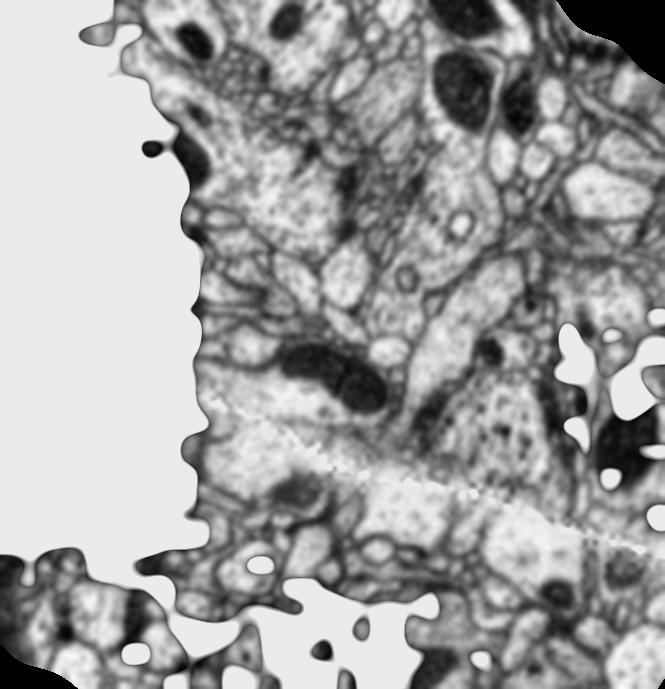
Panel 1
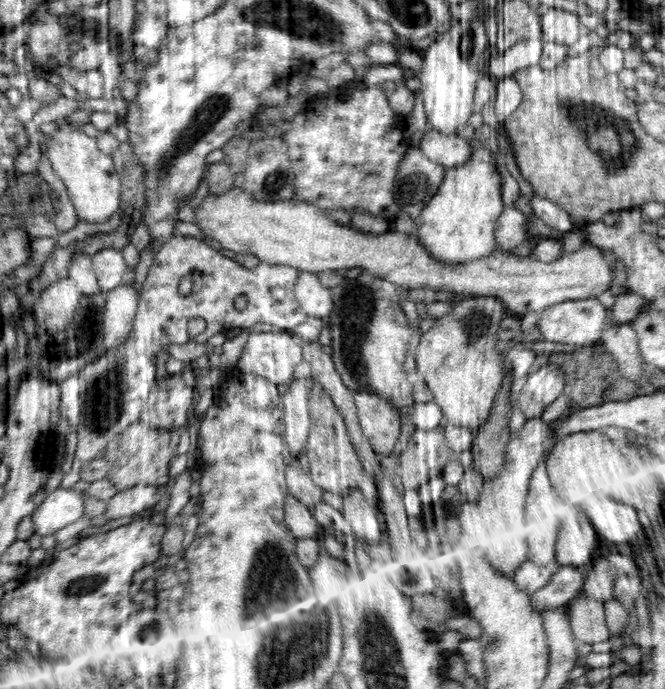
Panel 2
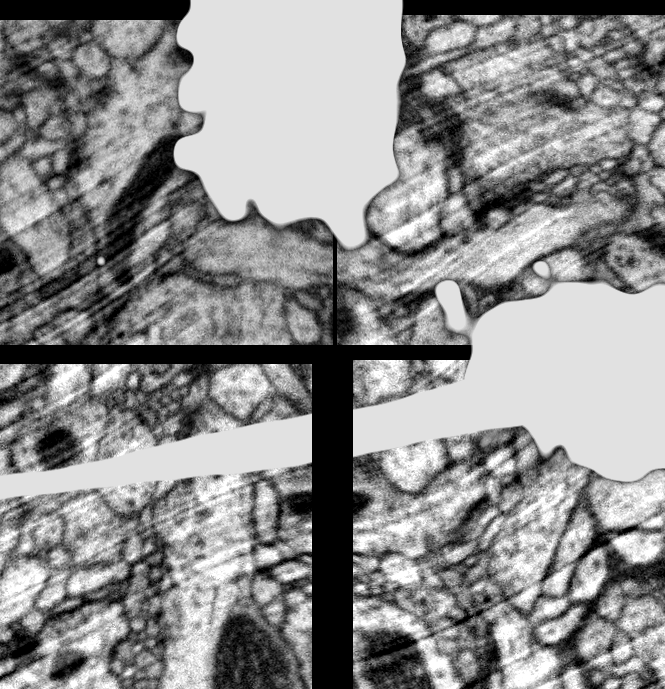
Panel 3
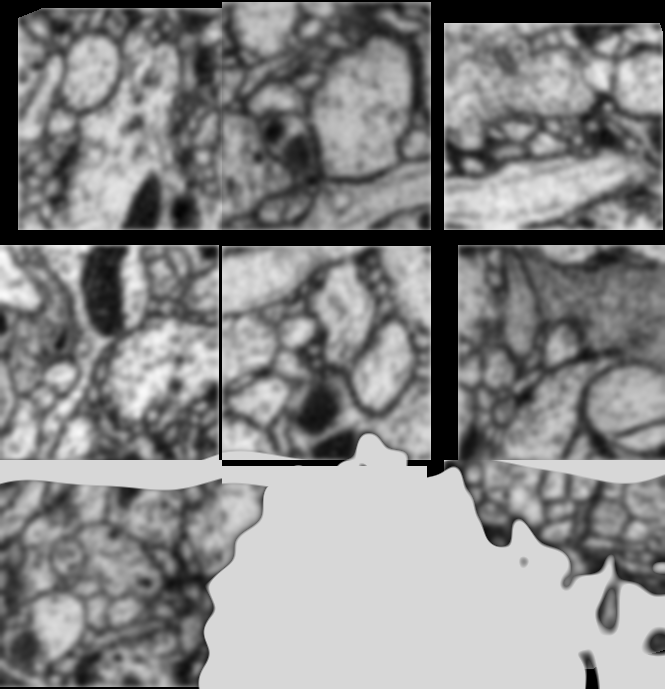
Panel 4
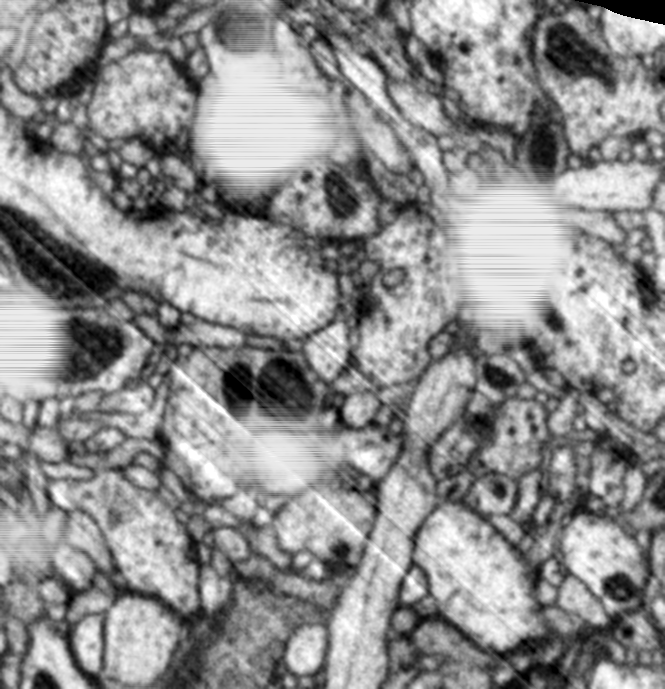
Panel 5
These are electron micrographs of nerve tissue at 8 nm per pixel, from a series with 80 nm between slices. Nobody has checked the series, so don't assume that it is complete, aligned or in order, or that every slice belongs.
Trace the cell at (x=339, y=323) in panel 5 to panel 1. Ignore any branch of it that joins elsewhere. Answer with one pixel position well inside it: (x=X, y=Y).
(x=344, y=275)

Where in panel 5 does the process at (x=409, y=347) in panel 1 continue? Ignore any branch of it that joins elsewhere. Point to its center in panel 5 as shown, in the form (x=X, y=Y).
(x=358, y=410)

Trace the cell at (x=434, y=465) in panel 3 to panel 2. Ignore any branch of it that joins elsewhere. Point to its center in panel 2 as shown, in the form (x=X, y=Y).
(x=379, y=423)

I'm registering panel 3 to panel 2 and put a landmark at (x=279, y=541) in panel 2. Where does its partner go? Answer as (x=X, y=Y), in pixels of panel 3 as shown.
(x=247, y=609)

